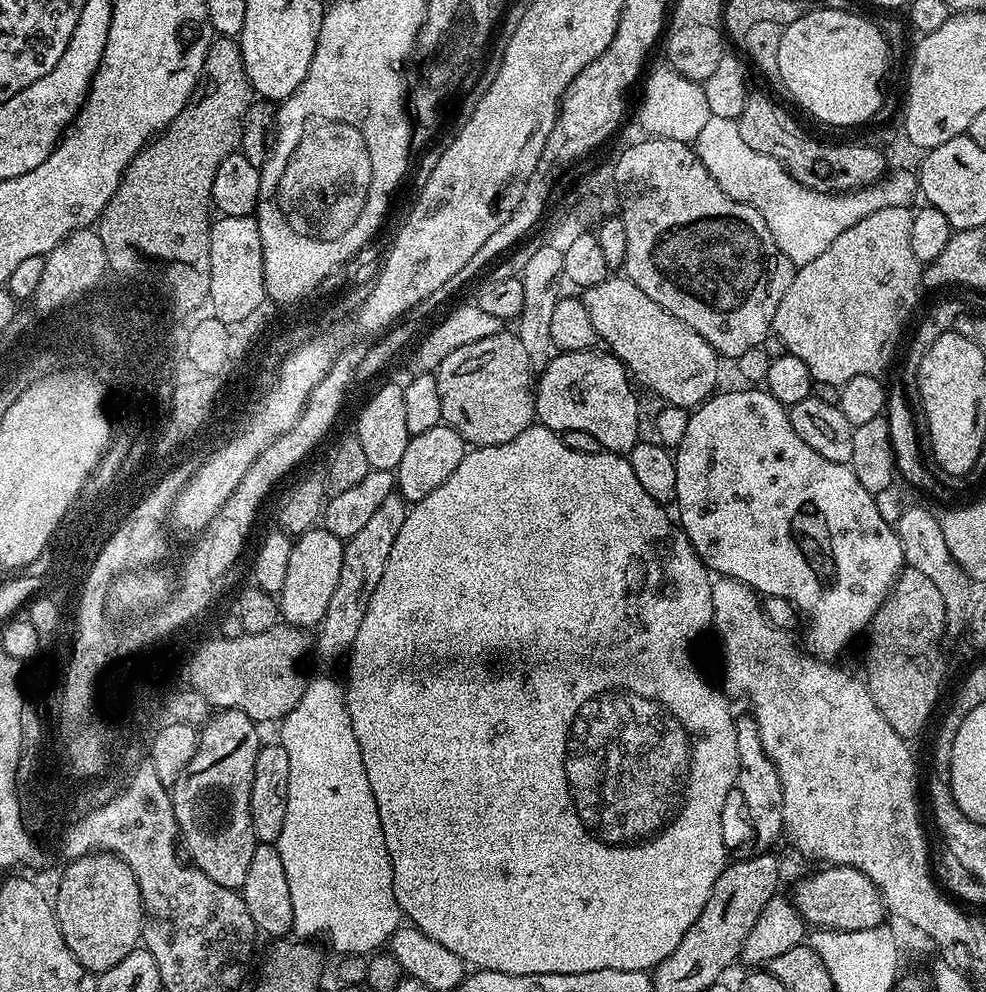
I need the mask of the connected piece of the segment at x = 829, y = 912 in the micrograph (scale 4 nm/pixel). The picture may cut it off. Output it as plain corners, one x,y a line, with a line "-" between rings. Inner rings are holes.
841,864
824,866
821,869
821,872
798,881
796,889
790,892
792,905
800,912
805,925
816,930
853,932
878,928
885,923
884,899
866,874

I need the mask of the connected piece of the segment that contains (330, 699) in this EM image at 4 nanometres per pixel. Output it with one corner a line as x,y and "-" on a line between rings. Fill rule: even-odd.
320,676
317,680
309,679
304,685
302,698
298,698
298,706
294,706
294,710
290,710
290,714
286,714
284,719
279,721
278,728
278,742
290,758
290,790
286,798
286,822
282,822
282,834
276,839
275,846
278,854
282,854
286,883
290,886
290,902
294,906
292,932
300,938
325,936
329,946
344,956
368,956
383,949
391,941
396,929
401,927
402,913
398,898
394,898
394,874
390,854
386,850
386,838
382,834
382,818
378,818
378,802
374,802
374,790
370,790
370,778
366,778
366,766
362,766
362,750
358,746
358,738
354,738
354,726
350,722
341,681
339,684
328,676

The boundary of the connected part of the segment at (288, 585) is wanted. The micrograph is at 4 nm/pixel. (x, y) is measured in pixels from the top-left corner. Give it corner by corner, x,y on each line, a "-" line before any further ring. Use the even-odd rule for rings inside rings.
313,526
310,531
293,539
286,582
278,594
283,623
312,630
323,621
326,606
330,606
330,597
334,595
334,586
338,586
338,574
342,574
344,545
345,541
322,526

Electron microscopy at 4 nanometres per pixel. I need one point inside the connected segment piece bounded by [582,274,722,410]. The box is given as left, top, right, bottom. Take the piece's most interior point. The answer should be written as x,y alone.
661,353

